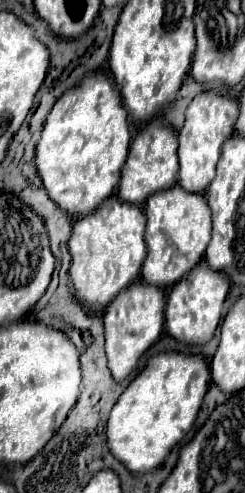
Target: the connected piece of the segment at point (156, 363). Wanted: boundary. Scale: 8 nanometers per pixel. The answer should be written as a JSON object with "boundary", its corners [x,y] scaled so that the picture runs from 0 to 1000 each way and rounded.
{"boundary":[[[637,718],[465,819],[441,848],[441,909],[522,957],[596,961],[661,945],[702,909],[776,876],[833,799],[857,787],[857,746],[816,722]]]}

